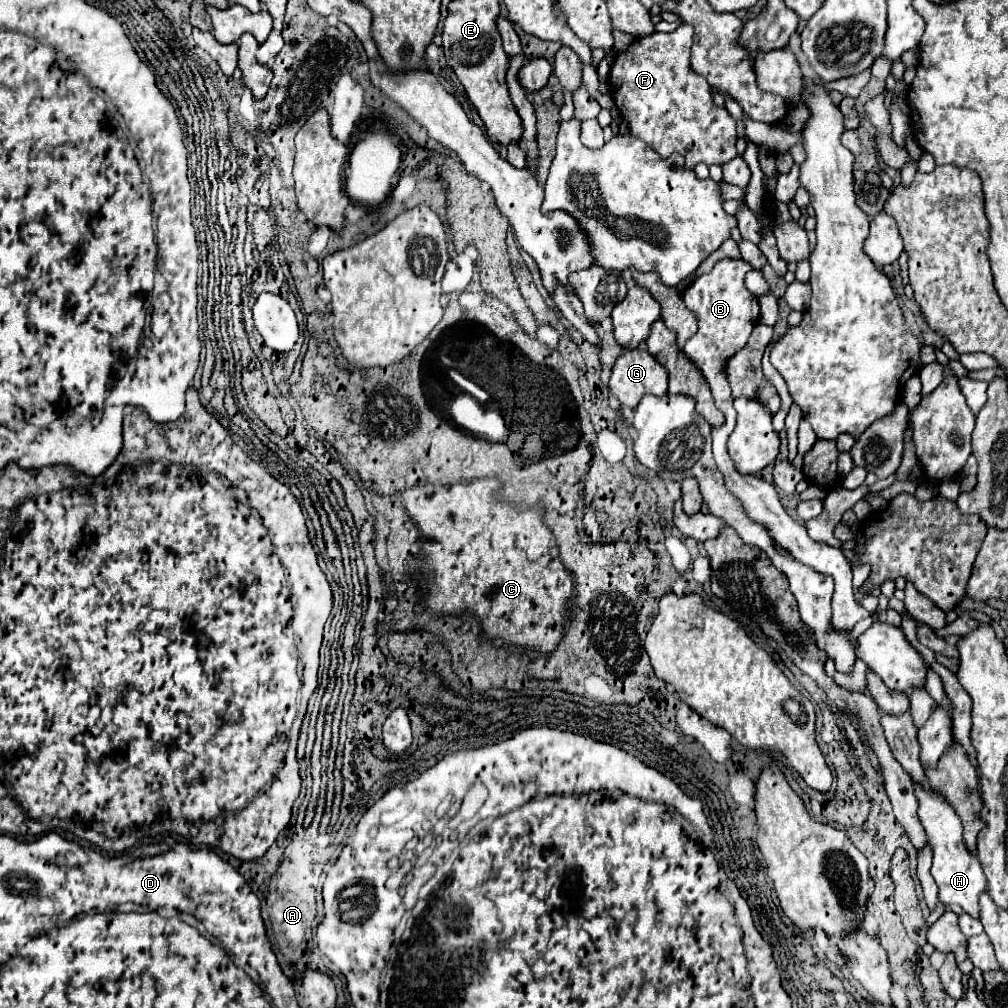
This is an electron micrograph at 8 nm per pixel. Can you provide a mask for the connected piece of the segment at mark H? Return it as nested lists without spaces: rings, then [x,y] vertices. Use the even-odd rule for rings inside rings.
[[[915,784],[915,794],[919,798],[919,820],[927,832],[929,844],[933,846],[931,876],[935,878],[939,886],[939,900],[945,906],[959,904],[971,918],[979,918],[979,910],[981,910],[979,896],[987,888],[987,880],[985,880],[979,860],[973,854],[969,854],[963,844],[963,838],[961,838],[963,826],[961,826],[959,816],[953,812],[949,802],[941,794],[931,796],[925,790],[921,790],[919,784]]]

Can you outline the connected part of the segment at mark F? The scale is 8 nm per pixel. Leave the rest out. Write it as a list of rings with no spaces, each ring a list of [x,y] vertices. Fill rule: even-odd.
[[[679,24],[673,34],[653,32],[651,36],[635,38],[625,52],[615,54],[607,78],[609,92],[629,134],[649,144],[663,158],[679,152],[689,170],[699,162],[707,166],[725,164],[737,156],[735,120],[725,108],[715,106],[711,86],[693,72],[689,64],[691,40],[693,28],[689,24]]]

